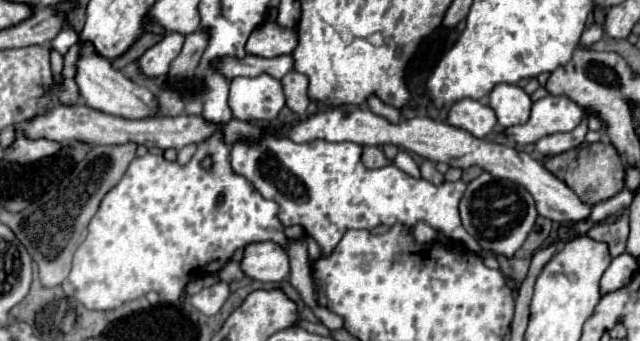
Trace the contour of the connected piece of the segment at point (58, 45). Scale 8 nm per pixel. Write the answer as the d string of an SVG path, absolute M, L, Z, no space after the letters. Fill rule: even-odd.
M64 23L64 29L58 33L58 37L52 41L52 47L58 51L58 53L66 53L74 43L78 43L78 33L74 29L70 29L68 23Z

